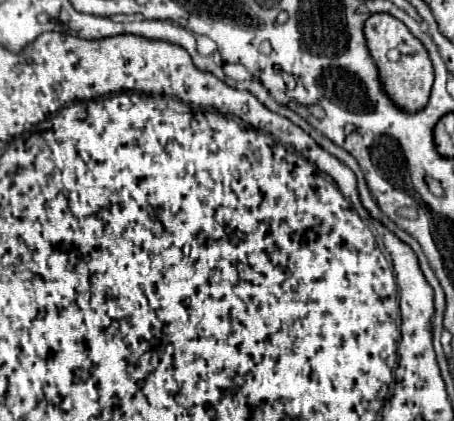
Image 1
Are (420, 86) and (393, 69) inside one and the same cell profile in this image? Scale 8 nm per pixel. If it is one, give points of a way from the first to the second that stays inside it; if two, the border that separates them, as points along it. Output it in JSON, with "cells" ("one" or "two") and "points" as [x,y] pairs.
{"cells":"one","points":[[406,77]]}

